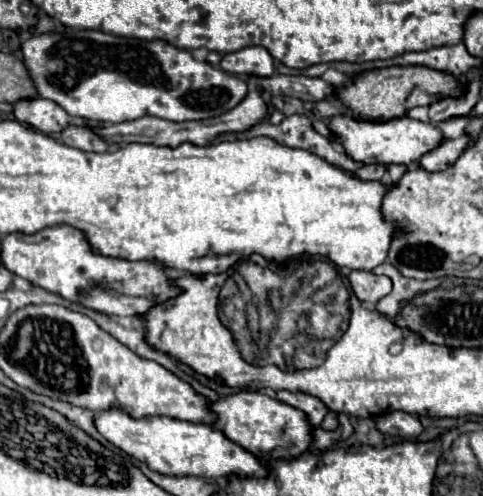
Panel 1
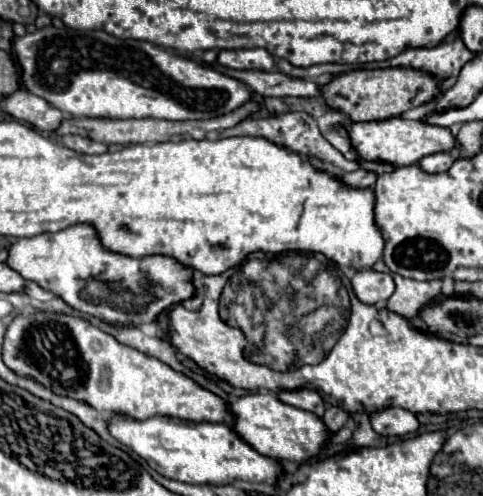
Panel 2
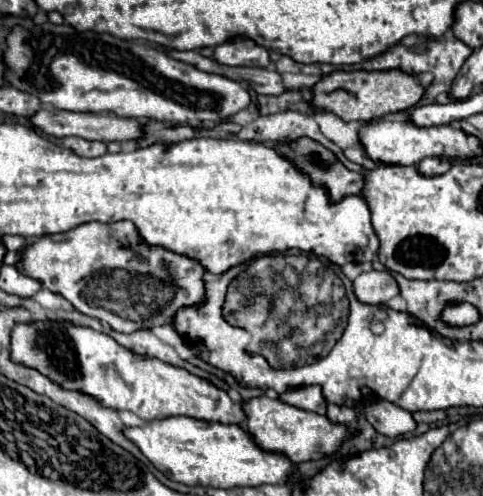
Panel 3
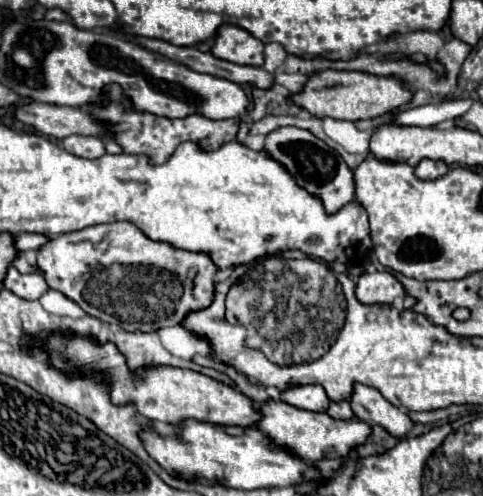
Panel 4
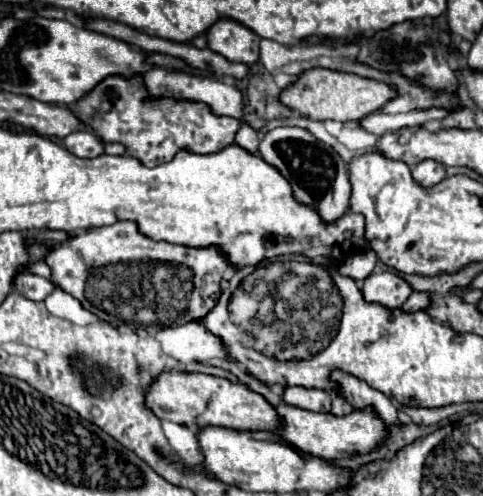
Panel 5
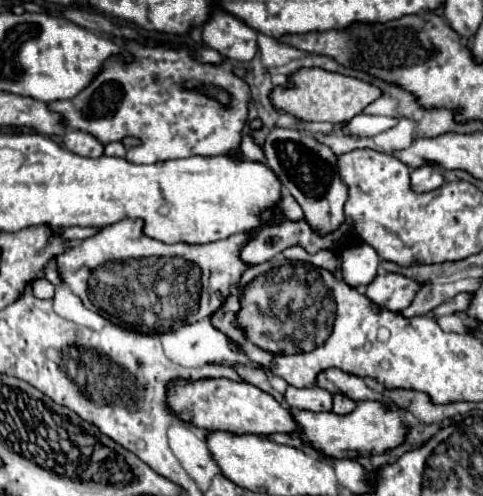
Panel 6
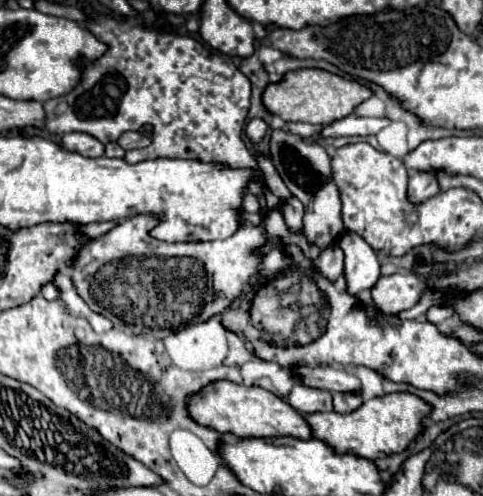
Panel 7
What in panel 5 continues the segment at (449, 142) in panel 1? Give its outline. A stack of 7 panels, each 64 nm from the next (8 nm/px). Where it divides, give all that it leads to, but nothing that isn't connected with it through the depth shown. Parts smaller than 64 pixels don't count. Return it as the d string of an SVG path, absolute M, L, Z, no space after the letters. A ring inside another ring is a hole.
M422 160L412 168L412 176L420 186L434 186L446 178L446 168L434 160Z

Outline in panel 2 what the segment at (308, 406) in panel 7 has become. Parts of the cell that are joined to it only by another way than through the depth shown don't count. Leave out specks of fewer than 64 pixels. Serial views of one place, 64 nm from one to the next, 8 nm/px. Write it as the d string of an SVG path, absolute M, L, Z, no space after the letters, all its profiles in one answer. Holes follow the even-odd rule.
M282 390L278 394L278 398L284 402L284 404L290 404L290 406L296 406L296 408L302 408L302 410L308 410L312 414L316 414L318 418L324 416L326 412L326 406L324 406L324 400L320 398L318 392L314 390Z

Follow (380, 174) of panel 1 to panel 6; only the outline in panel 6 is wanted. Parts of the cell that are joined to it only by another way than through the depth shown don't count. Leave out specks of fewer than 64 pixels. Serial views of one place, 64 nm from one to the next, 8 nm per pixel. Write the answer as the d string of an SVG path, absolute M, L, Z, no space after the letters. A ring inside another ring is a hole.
M272 128L262 150L266 156L266 164L276 172L284 188L302 206L304 216L314 230L318 230L320 234L328 234L346 220L344 204L348 198L348 188L340 180L338 158L326 144L320 144L316 138L306 136L300 130Z

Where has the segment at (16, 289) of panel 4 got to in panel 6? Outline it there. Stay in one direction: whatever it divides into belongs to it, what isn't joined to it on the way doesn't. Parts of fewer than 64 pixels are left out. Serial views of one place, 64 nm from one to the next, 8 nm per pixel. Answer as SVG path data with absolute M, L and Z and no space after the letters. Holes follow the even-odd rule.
M36 278L32 284L30 284L30 290L36 298L52 298L54 296L54 284L48 282L46 278Z

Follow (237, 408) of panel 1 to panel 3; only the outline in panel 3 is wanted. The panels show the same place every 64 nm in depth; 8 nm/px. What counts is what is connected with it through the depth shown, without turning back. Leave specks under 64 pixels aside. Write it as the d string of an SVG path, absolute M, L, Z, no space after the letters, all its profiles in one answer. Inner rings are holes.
M266 394L246 400L242 404L242 410L246 414L246 430L254 438L254 442L260 448L264 448L266 452L276 452L276 454L290 458L294 464L330 456L340 448L340 444L346 438L350 438L350 432L346 426L332 424L326 416L320 416L320 414L308 412L308 410L300 410L296 406L284 404L282 400L270 398Z

